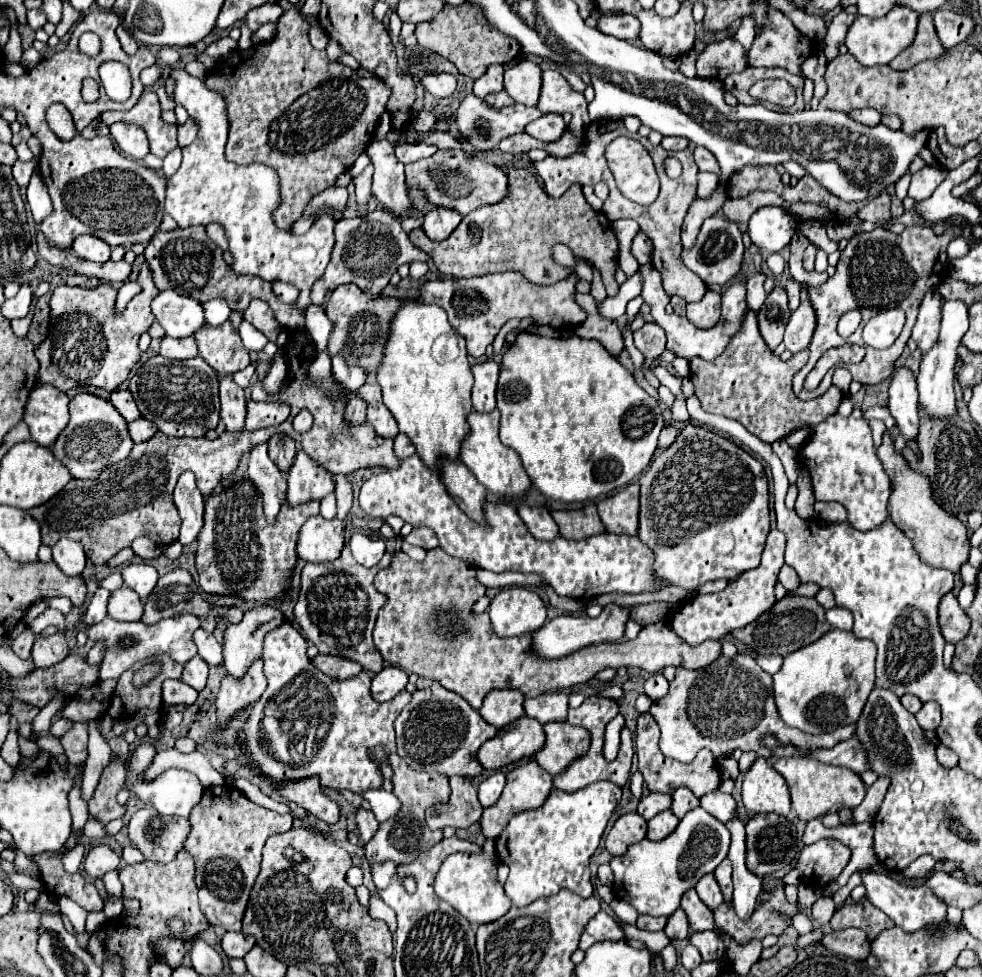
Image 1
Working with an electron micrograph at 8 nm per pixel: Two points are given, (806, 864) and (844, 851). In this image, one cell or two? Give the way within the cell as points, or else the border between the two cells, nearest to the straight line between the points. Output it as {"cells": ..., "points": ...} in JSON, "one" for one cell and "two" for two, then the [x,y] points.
{"cells":"one","points":[[816,853],[830,866]]}

